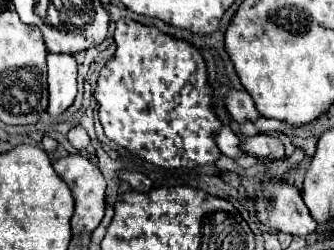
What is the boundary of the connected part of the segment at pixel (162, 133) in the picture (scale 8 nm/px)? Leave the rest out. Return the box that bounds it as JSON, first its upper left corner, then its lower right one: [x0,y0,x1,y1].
[95,17,221,167]

